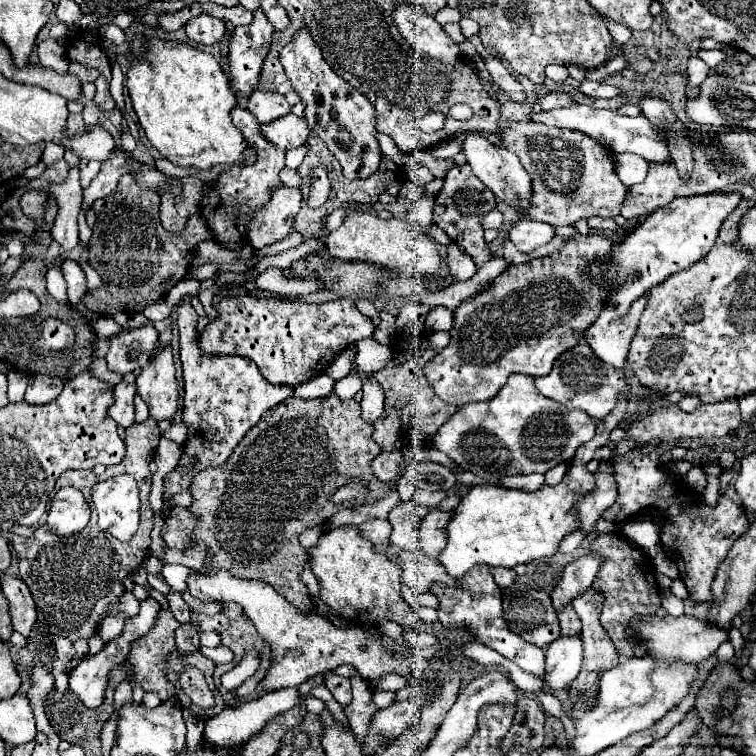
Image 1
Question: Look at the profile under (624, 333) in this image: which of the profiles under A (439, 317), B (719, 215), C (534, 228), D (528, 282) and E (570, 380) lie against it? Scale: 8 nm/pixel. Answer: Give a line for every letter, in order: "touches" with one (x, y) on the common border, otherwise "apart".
A: apart
B: touches (629, 308)
C: apart
D: touches (593, 322)
E: touches (599, 358)

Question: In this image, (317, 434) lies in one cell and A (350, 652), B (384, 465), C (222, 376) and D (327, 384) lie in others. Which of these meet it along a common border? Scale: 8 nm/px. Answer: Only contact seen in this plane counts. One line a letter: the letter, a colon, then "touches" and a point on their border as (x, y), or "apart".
A: touches (259, 580)
B: touches (372, 469)
C: touches (237, 442)
D: touches (311, 399)

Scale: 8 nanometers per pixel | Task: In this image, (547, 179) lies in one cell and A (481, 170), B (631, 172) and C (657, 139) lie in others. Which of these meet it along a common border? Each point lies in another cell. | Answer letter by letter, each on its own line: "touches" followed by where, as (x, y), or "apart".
A: touches (526, 170)
B: touches (617, 174)
C: touches (576, 130)

